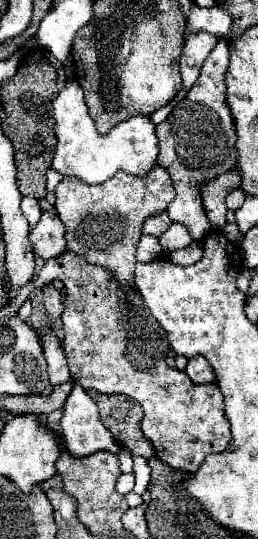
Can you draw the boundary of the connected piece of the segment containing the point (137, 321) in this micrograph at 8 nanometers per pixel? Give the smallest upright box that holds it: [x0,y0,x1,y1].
[22,252,230,472]

